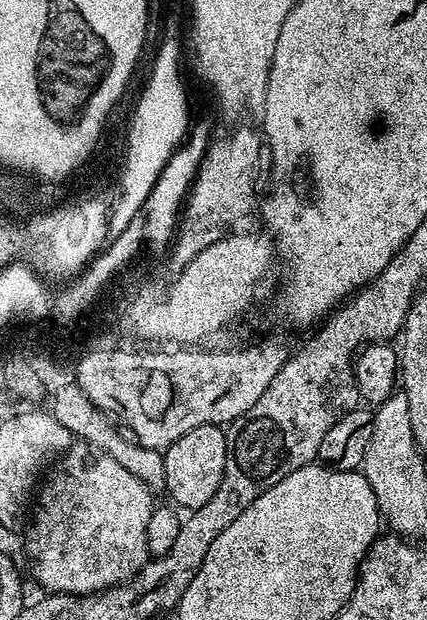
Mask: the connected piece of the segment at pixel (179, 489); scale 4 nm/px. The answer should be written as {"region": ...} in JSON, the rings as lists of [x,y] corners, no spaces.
{"region":[[[219,425],[196,426],[194,430],[189,430],[165,449],[163,462],[166,486],[164,492],[175,500],[173,503],[179,509],[193,510],[204,506],[204,502],[208,502],[208,498],[216,494],[220,486],[220,478],[224,478],[226,438],[227,433]]]}

